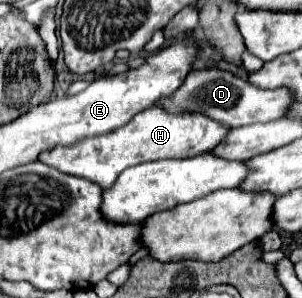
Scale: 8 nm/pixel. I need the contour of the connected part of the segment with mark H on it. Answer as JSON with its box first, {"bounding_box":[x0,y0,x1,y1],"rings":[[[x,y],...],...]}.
{"bounding_box":[40,107,228,189],"rings":[[[150,107],[124,129],[116,129],[116,133],[106,133],[100,137],[90,137],[80,141],[80,145],[70,145],[70,147],[54,147],[50,151],[40,153],[40,163],[60,169],[60,173],[68,173],[74,177],[84,177],[102,189],[108,189],[114,185],[116,177],[132,165],[146,163],[146,161],[156,161],[156,159],[170,159],[170,157],[196,157],[200,153],[210,151],[216,147],[220,141],[224,141],[228,129],[222,127],[220,123],[204,117],[204,115],[170,115],[160,107]]]}

